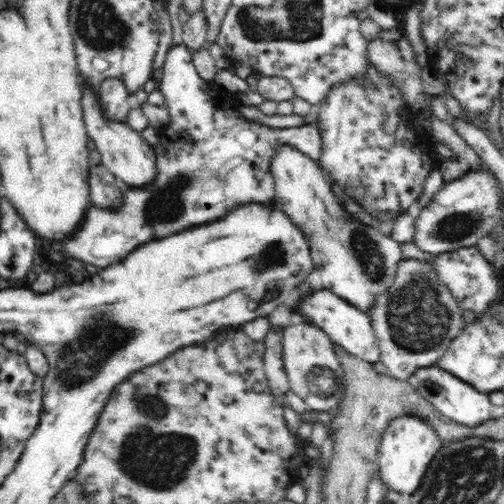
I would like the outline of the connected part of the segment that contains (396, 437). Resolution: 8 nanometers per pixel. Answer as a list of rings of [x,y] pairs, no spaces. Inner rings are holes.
[[[410,413],[394,417],[384,429],[381,439],[377,466],[382,481],[388,485],[388,490],[392,489],[411,496],[416,489],[419,489],[421,478],[424,478],[429,463],[444,445],[443,441],[426,419]]]

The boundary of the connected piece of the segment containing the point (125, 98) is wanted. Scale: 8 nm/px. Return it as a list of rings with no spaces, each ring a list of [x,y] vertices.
[[[107,78],[96,89],[98,103],[100,103],[106,119],[126,121],[132,106],[130,106],[130,91],[124,82],[117,78]]]

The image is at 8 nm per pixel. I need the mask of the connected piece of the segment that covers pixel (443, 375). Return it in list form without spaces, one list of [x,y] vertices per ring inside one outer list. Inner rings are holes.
[[[437,364],[416,370],[414,376],[410,376],[407,382],[430,404],[433,404],[436,410],[454,422],[466,426],[476,426],[491,418],[490,410],[492,410],[493,404],[490,402],[489,396],[454,377],[454,374],[449,374],[446,370],[439,368]]]

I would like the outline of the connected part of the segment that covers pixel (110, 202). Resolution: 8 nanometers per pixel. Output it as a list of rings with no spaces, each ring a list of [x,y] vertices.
[[[101,163],[89,166],[89,193],[92,204],[104,209],[117,209],[126,189],[126,184]]]

